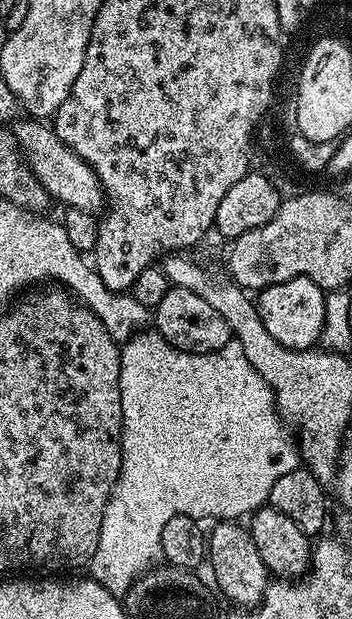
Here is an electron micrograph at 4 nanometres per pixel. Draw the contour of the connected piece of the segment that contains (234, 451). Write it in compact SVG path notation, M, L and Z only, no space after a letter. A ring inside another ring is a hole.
M145 328L133 334L127 342L120 346L120 399L122 400L122 420L124 421L120 437L122 444L120 475L111 496L108 497L108 503L102 516L102 532L98 536L98 548L90 563L92 579L98 584L102 584L102 588L106 588L111 594L117 596L127 594L129 588L143 574L148 573L163 559L164 553L160 537L162 528L165 526L166 520L170 520L170 516L190 514L199 516L201 519L212 517L212 520L240 520L243 519L243 514L251 516L267 503L270 488L274 488L275 482L281 476L286 476L286 472L297 469L302 462L294 442L292 446L291 440L288 439L287 432L289 433L289 431L276 409L276 399L272 390L266 384L266 380L262 380L260 373L250 364L250 360L246 358L242 344L235 340L226 343L222 349L209 354L191 354L185 350L179 350L177 346L171 346L155 328Z

